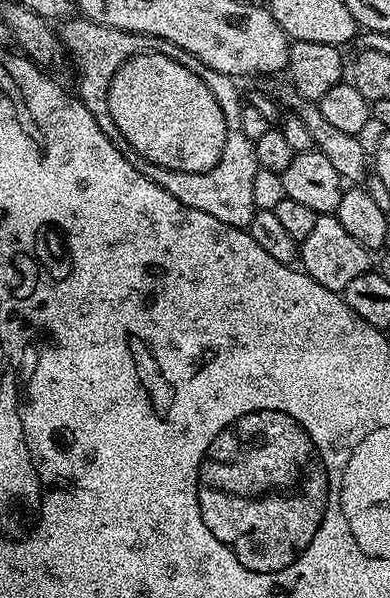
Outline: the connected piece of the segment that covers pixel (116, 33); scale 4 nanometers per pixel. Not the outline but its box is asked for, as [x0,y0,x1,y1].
[56,16,260,227]

